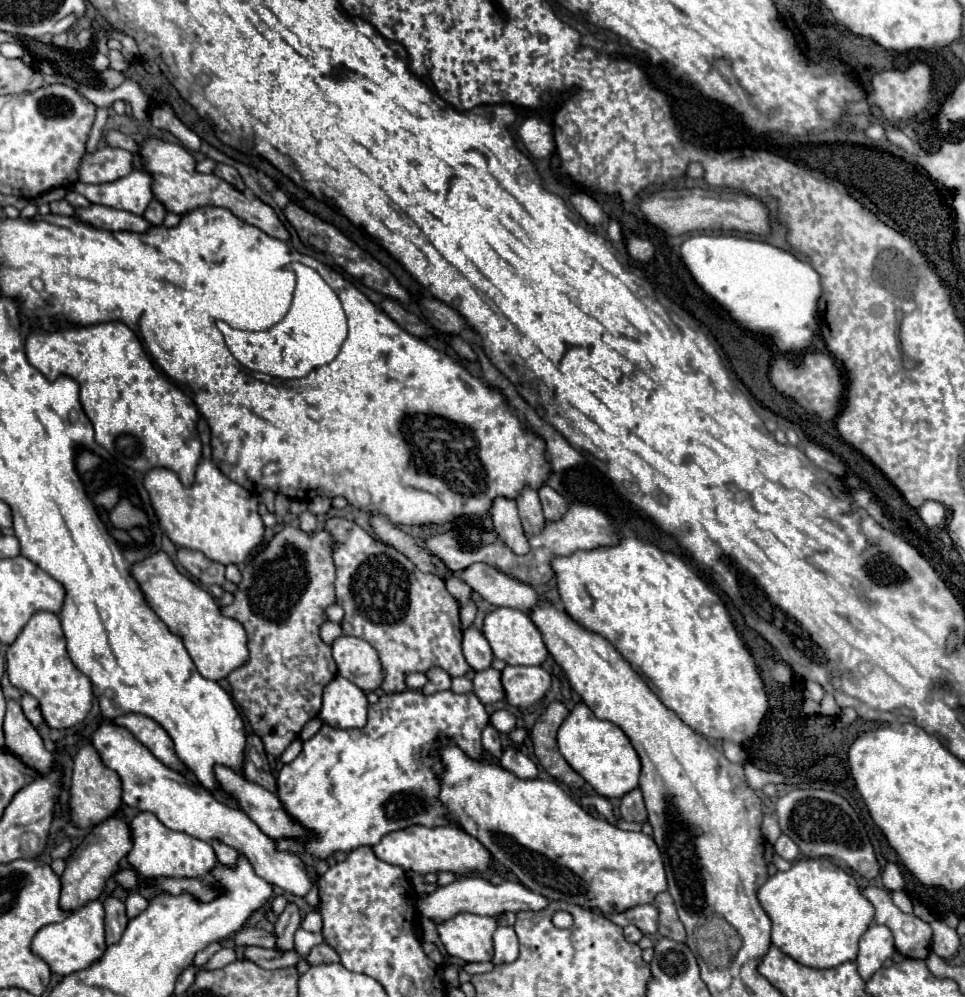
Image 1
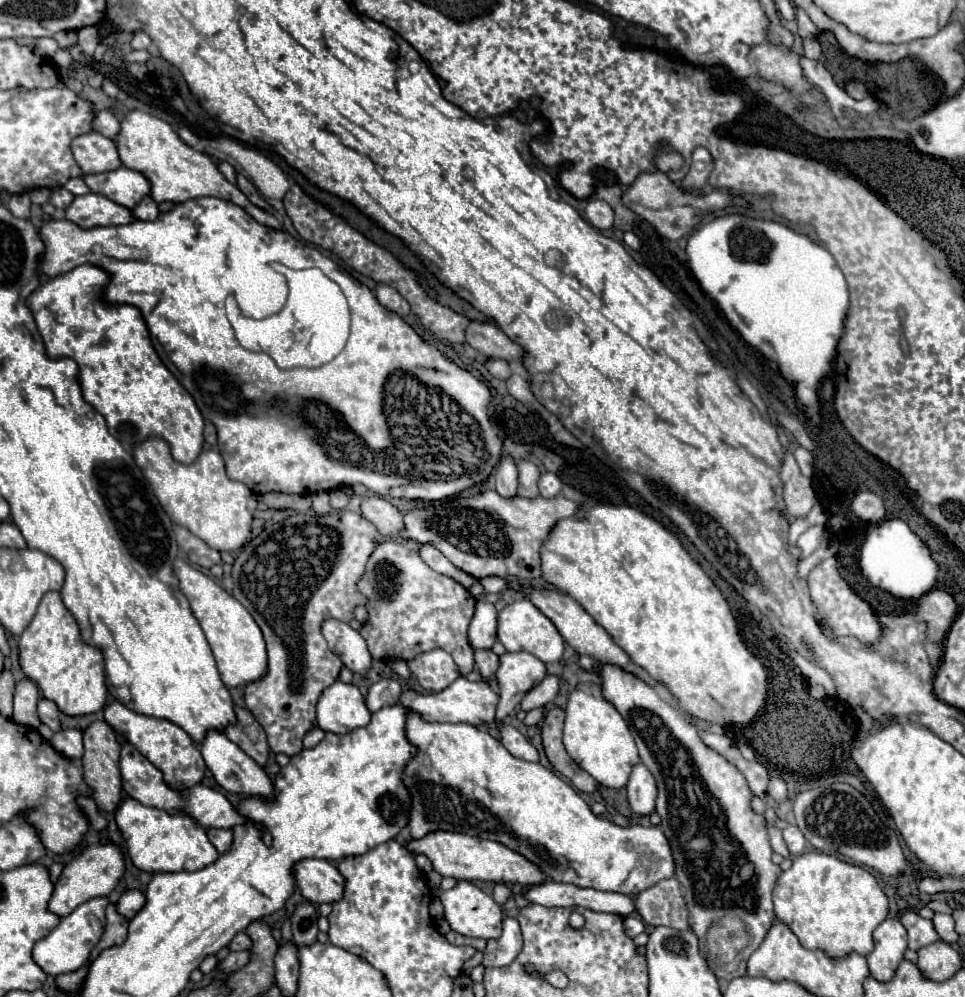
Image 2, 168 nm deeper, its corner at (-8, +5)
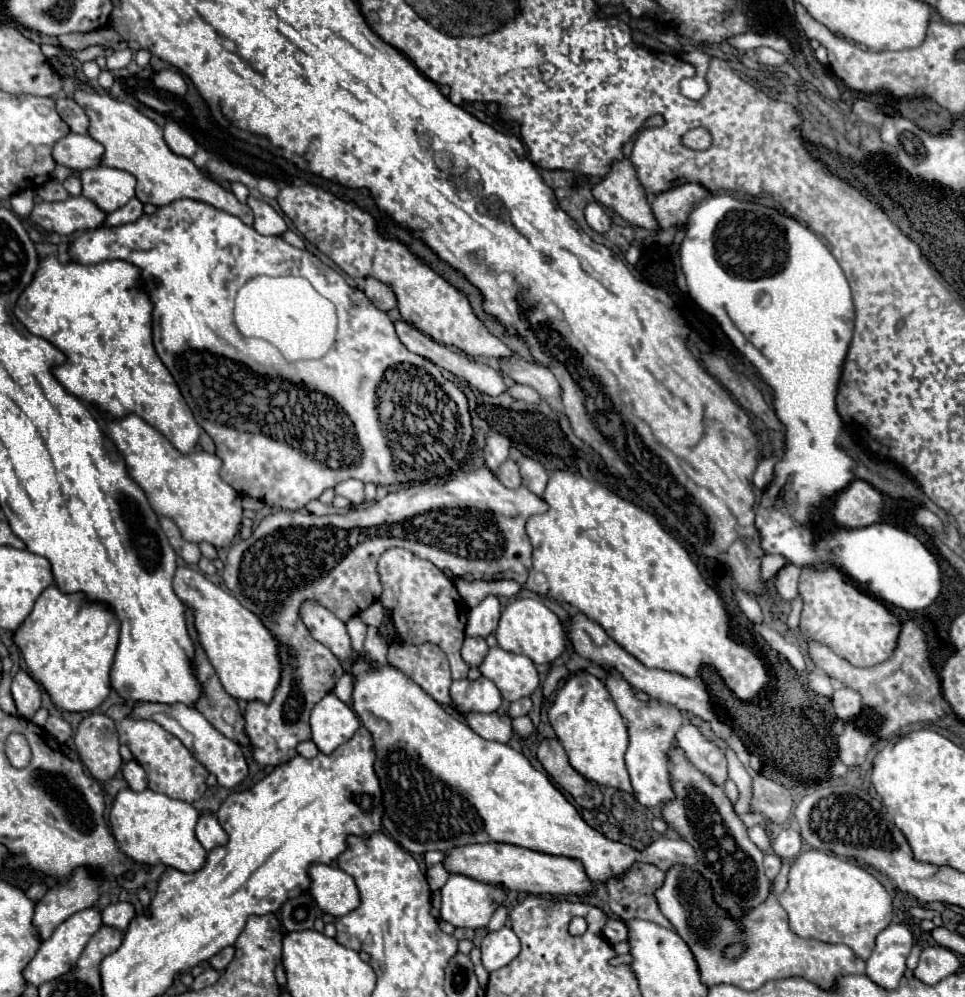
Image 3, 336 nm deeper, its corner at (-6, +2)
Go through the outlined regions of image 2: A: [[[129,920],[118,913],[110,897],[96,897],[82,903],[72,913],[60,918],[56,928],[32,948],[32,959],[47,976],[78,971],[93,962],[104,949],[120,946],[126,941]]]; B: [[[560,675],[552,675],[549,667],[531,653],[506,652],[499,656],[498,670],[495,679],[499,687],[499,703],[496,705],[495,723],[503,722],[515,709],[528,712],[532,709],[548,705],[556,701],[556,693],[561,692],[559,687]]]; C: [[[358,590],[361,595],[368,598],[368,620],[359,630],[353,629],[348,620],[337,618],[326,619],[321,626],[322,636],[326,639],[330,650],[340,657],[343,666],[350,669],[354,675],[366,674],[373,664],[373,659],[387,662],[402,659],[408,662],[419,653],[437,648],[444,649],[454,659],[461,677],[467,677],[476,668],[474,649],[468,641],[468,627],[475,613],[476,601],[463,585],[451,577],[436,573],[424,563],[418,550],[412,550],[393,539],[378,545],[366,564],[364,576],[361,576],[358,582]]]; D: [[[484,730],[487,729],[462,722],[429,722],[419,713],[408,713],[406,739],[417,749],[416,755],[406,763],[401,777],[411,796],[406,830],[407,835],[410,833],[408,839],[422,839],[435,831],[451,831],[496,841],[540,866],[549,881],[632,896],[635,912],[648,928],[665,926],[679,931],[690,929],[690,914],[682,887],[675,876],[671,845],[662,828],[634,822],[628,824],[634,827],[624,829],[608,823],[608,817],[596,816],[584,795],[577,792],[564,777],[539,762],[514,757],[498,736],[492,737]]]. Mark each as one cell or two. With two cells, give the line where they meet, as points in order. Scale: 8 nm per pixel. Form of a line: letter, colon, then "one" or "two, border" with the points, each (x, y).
A: two, border (111, 902), (104, 909), (105, 924), (103, 932), (91, 949), (87, 957), (88, 962)
B: two, border (548, 671), (540, 682), (521, 699), (517, 706), (518, 708)
C: two, border (359, 630), (358, 632), (365, 641), (369, 654), (373, 658)
D: two, border (674, 876), (662, 878), (632, 896)

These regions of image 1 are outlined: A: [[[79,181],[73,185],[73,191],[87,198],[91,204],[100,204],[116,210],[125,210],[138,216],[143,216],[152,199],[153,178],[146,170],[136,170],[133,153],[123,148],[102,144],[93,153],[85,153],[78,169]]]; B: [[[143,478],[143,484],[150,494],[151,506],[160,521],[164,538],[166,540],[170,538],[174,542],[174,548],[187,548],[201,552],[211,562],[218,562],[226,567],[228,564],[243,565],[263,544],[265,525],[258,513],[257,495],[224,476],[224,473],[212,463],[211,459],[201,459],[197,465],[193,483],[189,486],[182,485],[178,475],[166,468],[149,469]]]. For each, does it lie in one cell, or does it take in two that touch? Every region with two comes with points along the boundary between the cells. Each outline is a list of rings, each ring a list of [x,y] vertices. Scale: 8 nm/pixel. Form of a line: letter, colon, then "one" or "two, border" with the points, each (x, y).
A: two, border (134, 168), (130, 173), (105, 183), (94, 184), (78, 181)
B: one

